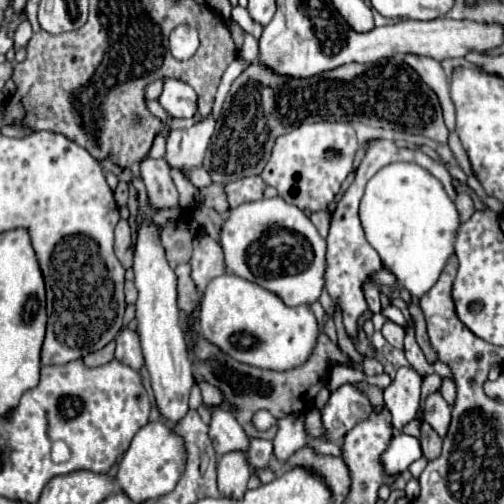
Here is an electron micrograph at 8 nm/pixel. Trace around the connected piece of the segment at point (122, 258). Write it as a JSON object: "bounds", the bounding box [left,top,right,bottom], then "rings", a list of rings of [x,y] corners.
{"bounds":[115,220,133,268],"rings":[[[119,220],[115,228],[115,254],[123,268],[131,268],[133,264],[133,232],[127,220]]]}

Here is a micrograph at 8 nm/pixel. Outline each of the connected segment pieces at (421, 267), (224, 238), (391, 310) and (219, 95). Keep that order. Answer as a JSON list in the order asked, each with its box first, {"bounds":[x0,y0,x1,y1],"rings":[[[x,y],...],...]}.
[{"bounds":[359,162,461,298],"rings":[[[395,162],[383,166],[365,186],[365,194],[359,206],[359,218],[367,242],[377,250],[383,266],[395,274],[397,288],[405,288],[411,292],[411,296],[417,298],[421,298],[435,284],[435,280],[439,280],[449,256],[455,252],[453,244],[461,228],[457,206],[447,196],[443,184],[439,184],[439,180],[431,176],[431,172],[415,162]]]},{"bounds":[219,198,325,306],"rings":[[[261,198],[231,208],[221,224],[219,244],[225,254],[227,272],[275,292],[287,306],[313,304],[315,300],[319,300],[321,290],[325,286],[325,240],[319,236],[309,216],[297,206],[287,204],[281,198]]]},{"bounds":[381,304,405,326],"rings":[[[389,304],[387,308],[381,310],[381,314],[383,314],[387,320],[391,320],[391,322],[395,322],[395,324],[399,324],[399,326],[405,326],[405,318],[403,318],[403,314],[401,314],[401,310],[399,310],[397,306]]]},{"bounds":[212,57,248,119],"rings":[[[237,57],[224,72],[214,99],[212,114],[215,119],[221,116],[224,100],[231,88],[233,81],[247,68],[248,64]]]}]

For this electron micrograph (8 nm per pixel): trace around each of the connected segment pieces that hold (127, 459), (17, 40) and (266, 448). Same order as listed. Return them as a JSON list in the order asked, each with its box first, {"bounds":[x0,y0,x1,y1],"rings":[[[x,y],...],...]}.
[{"bounds":[115,420,187,502],"rings":[[[159,420],[149,422],[135,434],[129,450],[123,454],[115,482],[133,502],[151,502],[175,488],[185,462],[187,456],[183,456],[183,438]]]},{"bounds":[13,22,31,50],"rings":[[[23,22],[23,24],[19,24],[19,28],[17,28],[15,36],[13,36],[13,48],[15,50],[27,48],[29,40],[31,40],[31,24],[29,22]]]},{"bounds":[249,438,273,470],"rings":[[[251,438],[251,448],[249,448],[249,462],[251,462],[255,468],[259,468],[259,470],[261,470],[261,468],[269,468],[271,454],[273,454],[273,442]]]}]

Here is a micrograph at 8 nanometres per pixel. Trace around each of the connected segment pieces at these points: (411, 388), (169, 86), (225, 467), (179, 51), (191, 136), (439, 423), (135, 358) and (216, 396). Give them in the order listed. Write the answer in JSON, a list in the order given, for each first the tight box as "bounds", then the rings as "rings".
[{"bounds":[383,368,421,430],"rings":[[[399,368],[393,382],[383,390],[385,408],[391,412],[395,430],[413,420],[421,402],[421,376],[413,368]]]},{"bounds":[159,78,197,118],"rings":[[[167,78],[163,82],[165,82],[165,86],[163,86],[163,94],[159,98],[161,106],[173,118],[193,118],[197,112],[197,92],[181,80]]]},{"bounds":[217,452,249,500],"rings":[[[229,452],[221,456],[217,464],[217,486],[221,496],[241,500],[243,492],[247,492],[249,476],[249,464],[241,452]]]},{"bounds":[169,25,199,60],"rings":[[[186,25],[173,28],[173,32],[169,36],[169,46],[171,46],[171,54],[177,60],[189,60],[197,52],[197,48],[199,48],[197,30],[188,28]]]},{"bounds":[165,116,215,176],"rings":[[[207,116],[203,122],[191,128],[171,130],[167,138],[167,154],[165,154],[169,166],[185,176],[189,174],[191,168],[201,168],[213,130],[215,130],[213,116]]]},{"bounds":[425,392,451,438],"rings":[[[433,392],[425,398],[425,422],[443,438],[451,422],[451,406],[443,400],[441,392]]]},{"bounds":[115,330,145,370],"rings":[[[123,330],[117,338],[117,350],[115,350],[115,358],[135,370],[139,370],[145,360],[141,354],[141,346],[139,346],[139,336],[133,330]]]},{"bounds":[199,382,223,406],"rings":[[[201,382],[199,386],[201,386],[201,394],[203,394],[203,404],[205,404],[205,406],[219,404],[219,402],[223,400],[221,392],[219,392],[215,386],[211,386],[211,384],[207,384],[207,382]]]}]

